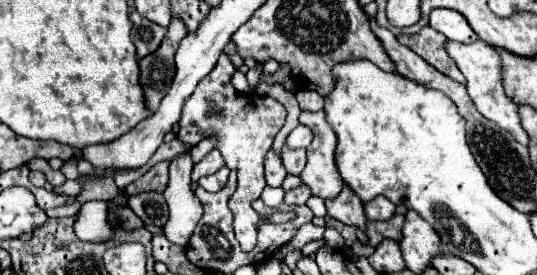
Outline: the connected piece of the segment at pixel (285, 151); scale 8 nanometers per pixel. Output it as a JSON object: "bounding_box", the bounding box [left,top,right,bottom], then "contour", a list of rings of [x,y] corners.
{"bounding_box":[282,148,306,176],"contour":[[[282,148],[282,162],[288,174],[298,176],[304,170],[306,164],[306,150],[290,150],[290,148]]]}

